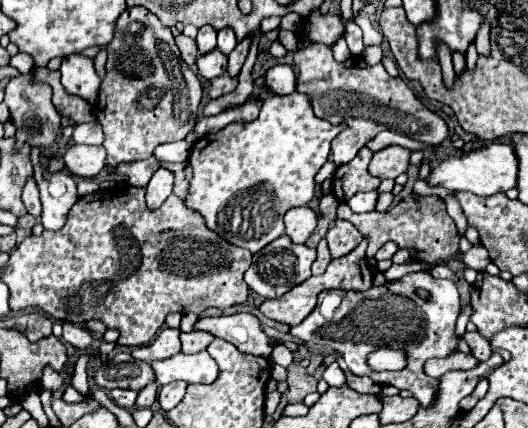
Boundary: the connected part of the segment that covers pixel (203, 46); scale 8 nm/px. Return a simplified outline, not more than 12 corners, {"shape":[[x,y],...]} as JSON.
{"shape":[[204,26],[196,36],[198,54],[216,48],[216,30]]}

